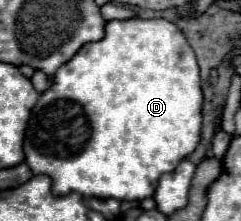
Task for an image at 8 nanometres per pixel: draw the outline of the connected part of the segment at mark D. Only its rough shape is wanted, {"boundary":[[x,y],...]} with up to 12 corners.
{"boundary":[[107,21],[41,93],[55,195],[143,201],[201,141],[175,23]]}

